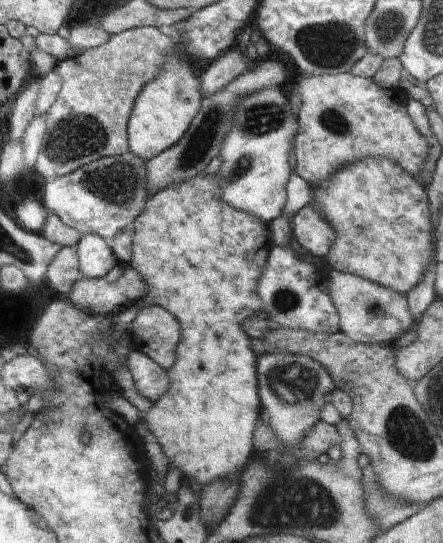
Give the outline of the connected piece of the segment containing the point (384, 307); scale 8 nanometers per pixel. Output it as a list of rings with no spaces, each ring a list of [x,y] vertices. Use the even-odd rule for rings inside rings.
[[[330,269],[329,293],[339,312],[339,327],[343,333],[359,343],[386,344],[396,340],[402,332],[414,327],[416,321],[407,305],[407,294],[367,281],[352,273],[341,273]]]

